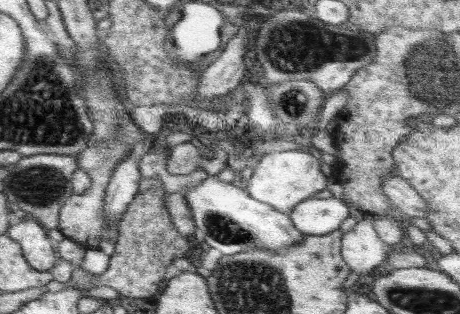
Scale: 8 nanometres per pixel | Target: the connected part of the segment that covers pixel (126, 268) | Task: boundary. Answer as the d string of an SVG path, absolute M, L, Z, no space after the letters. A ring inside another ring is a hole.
M163 187L146 190L137 193L137 196L127 205L127 211L115 226L115 250L111 255L107 270L97 276L95 282L91 282L89 276L85 276L81 267L76 268L67 283L51 280L45 290L51 292L75 286L94 284L96 286L109 286L117 290L122 297L147 298L154 296L159 290L159 284L163 282L167 267L175 258L183 257L189 250L189 240L183 237L171 221L169 211L165 209L164 196L166 190Z

